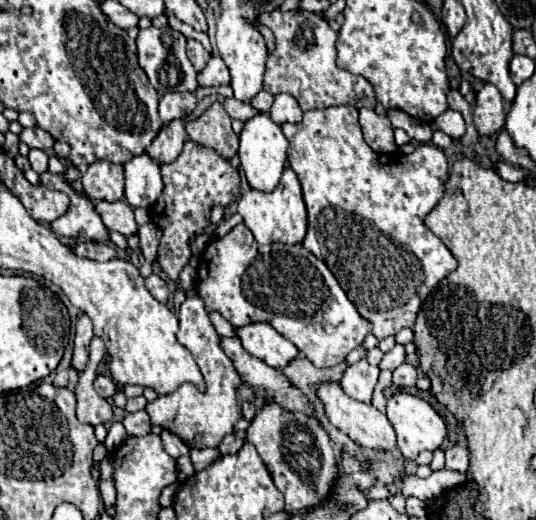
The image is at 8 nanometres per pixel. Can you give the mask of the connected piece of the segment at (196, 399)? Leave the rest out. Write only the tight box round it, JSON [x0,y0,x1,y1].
[146,296,242,448]

